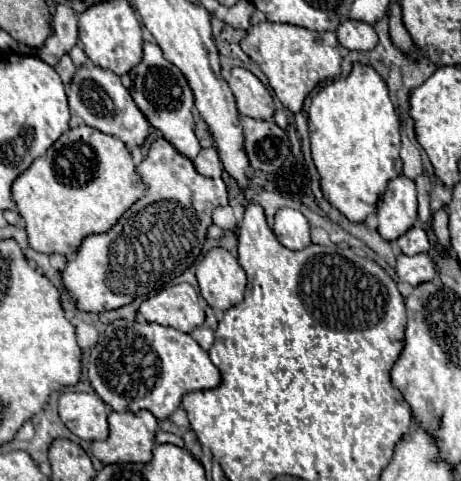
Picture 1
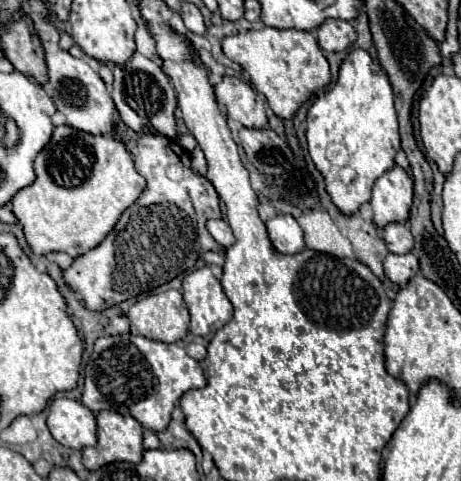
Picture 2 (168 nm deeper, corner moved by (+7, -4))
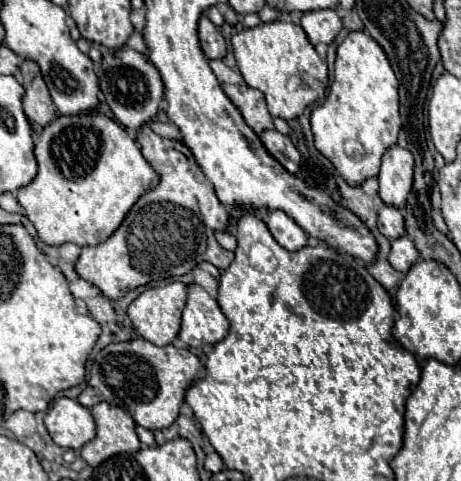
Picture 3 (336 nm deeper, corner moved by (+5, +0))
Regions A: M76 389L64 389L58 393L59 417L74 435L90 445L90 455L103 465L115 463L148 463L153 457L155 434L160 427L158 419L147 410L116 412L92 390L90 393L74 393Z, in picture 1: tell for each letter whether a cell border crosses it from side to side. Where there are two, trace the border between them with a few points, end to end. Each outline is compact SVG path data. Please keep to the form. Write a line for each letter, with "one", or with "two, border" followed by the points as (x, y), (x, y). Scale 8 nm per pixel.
A: two, border (111, 410), (107, 419), (108, 435), (104, 439), (96, 439), (89, 444)

